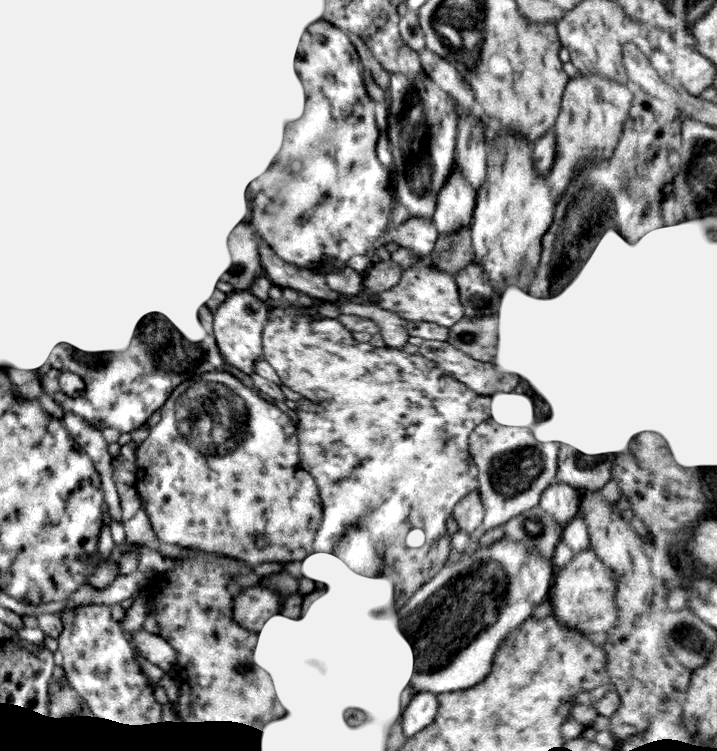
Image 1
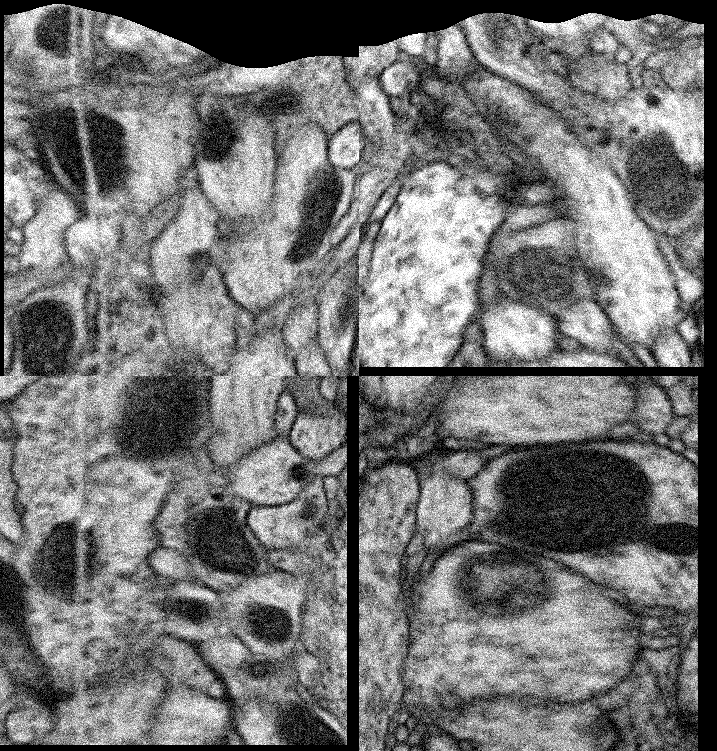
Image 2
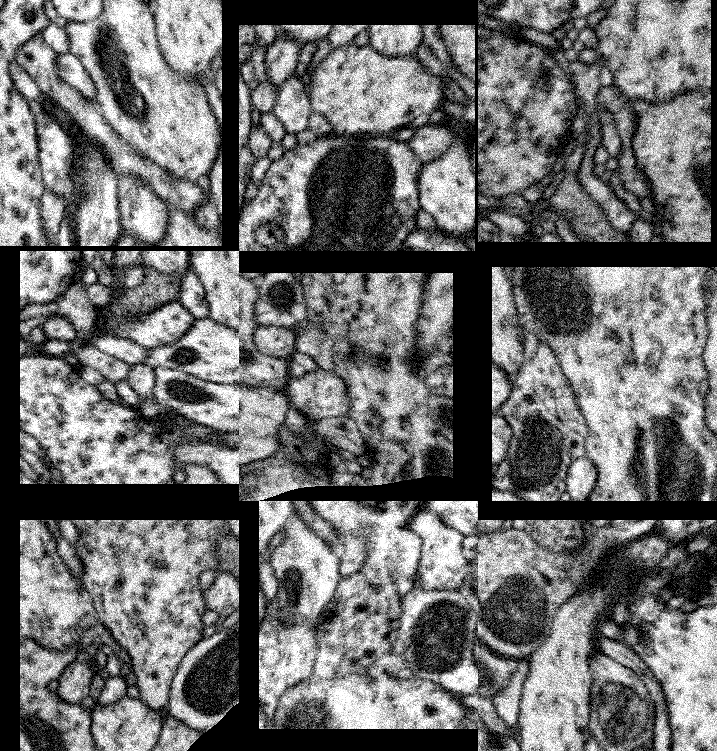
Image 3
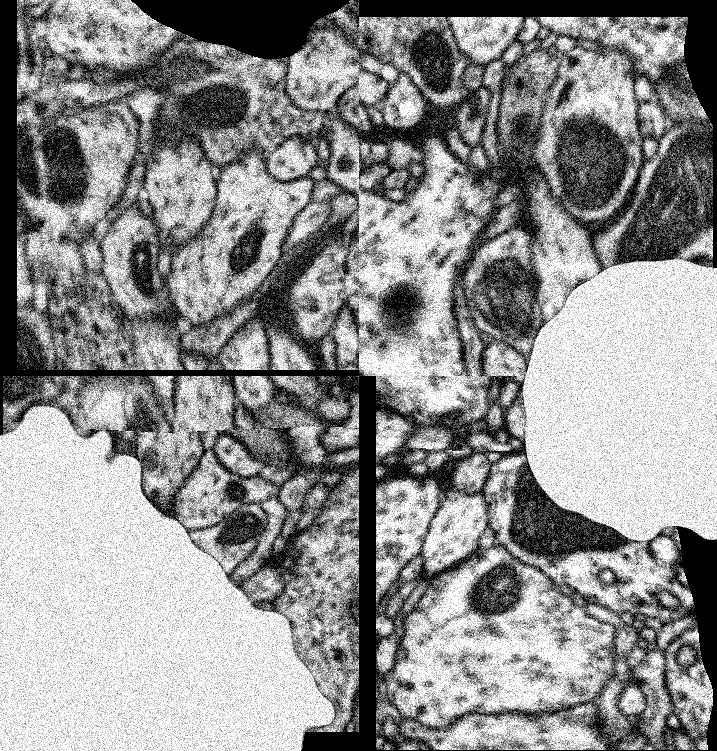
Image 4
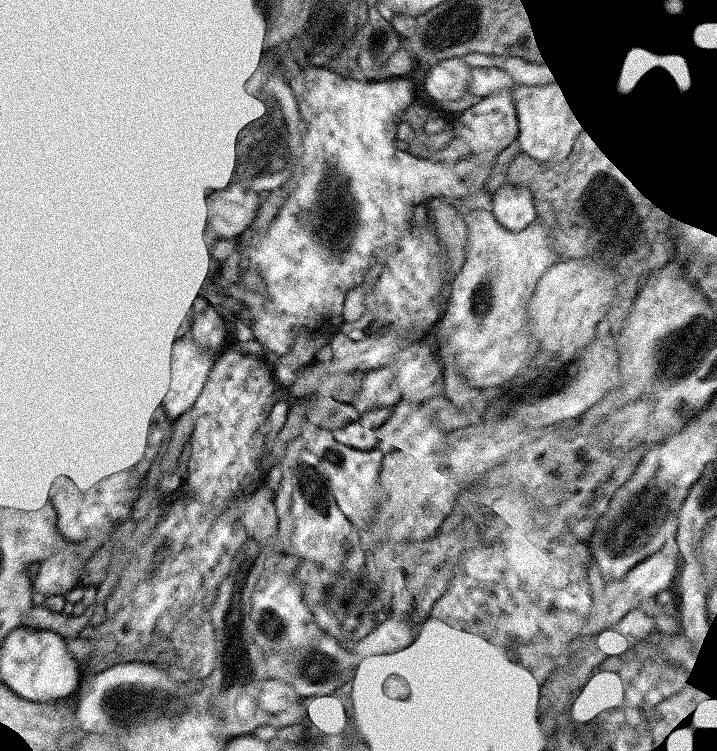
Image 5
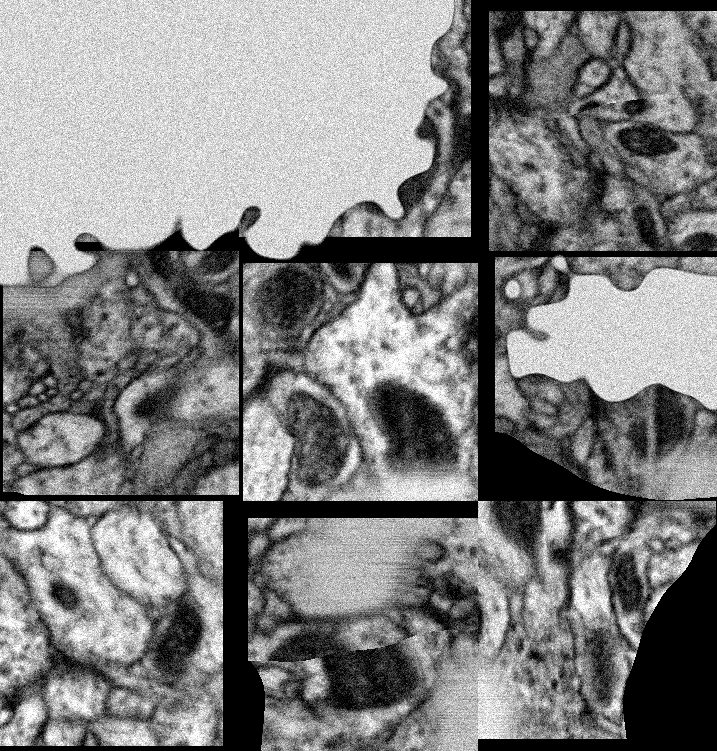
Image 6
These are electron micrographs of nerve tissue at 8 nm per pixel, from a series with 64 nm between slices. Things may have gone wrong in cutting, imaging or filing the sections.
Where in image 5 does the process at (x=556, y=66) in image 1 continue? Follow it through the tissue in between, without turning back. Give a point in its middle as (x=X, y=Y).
(x=483, y=318)

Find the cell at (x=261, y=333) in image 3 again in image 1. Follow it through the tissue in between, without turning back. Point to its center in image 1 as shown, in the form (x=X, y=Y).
(x=561, y=501)

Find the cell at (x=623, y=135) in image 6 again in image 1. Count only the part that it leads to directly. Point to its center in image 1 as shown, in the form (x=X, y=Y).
(x=488, y=379)

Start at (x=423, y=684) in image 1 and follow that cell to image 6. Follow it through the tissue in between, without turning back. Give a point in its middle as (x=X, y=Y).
(x=199, y=392)

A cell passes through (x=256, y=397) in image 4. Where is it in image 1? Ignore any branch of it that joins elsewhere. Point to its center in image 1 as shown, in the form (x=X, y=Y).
(x=455, y=207)

